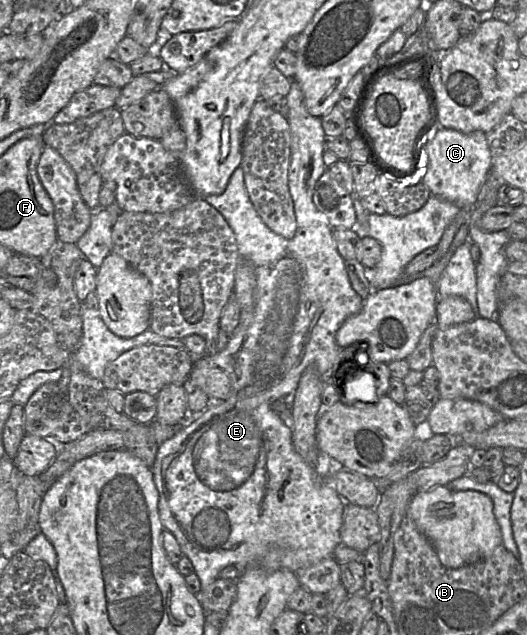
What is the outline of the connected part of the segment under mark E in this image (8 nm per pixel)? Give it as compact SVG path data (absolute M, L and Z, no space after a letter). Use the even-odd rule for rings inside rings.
M292 81L289 94L286 96L289 113L287 116L291 134L291 163L289 167L288 183L290 195L294 203L297 228L294 236L290 239L273 232L262 220L253 203L250 200L245 186L243 168L238 167L232 174L226 190L220 195L209 195L204 199L211 206L216 208L225 218L233 230L238 245L238 252L241 258L249 260L255 268L256 288L254 302L251 308L241 310L239 324L229 335L229 340L223 350L215 354L204 355L220 367L231 381L231 392L226 399L210 399L206 408L199 414L189 414L183 421L182 427L168 440L159 445L155 461L152 465L152 474L155 486L158 490L158 511L163 527L170 531L178 541L183 555L187 556L193 564L194 573L201 583L201 590L206 589L217 578L220 571L233 565L240 571L240 575L249 567L260 567L265 570L275 571L289 569L294 573L300 569L309 567L326 558L333 558L336 546L341 543L340 528L343 522L343 511L345 501L335 490L329 478L320 476L313 464L307 463L296 451L292 430L272 409L272 403L286 395L293 393L299 383L302 374L307 369L314 369L318 375L323 376L335 363L344 347L337 345L335 335L343 322L349 317L357 314L363 307L364 299L353 289L345 267L345 260L339 254L336 242L332 234L327 217L320 212L313 202L313 192L317 181L328 170L324 163L324 152L327 149L327 136L324 132L322 119L312 116L306 108L305 99L296 99L297 81Z

